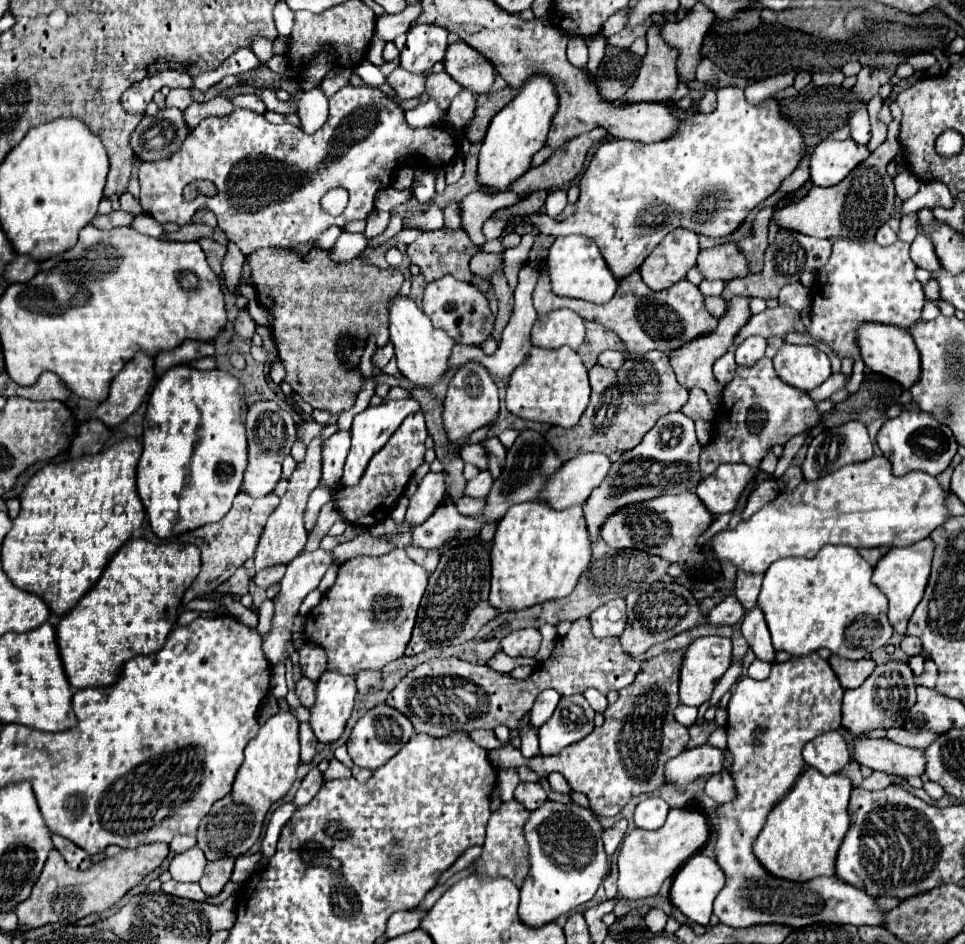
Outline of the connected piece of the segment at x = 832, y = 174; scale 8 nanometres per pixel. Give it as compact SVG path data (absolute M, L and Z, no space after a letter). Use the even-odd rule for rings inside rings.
M825 139L815 147L811 157L811 179L819 187L837 185L867 157L869 149L857 145L853 139Z

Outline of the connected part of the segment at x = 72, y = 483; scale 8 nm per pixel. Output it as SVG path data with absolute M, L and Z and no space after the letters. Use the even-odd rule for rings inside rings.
M123 439L103 453L87 455L59 465L45 465L25 485L21 493L21 511L17 519L13 519L13 529L3 541L1 561L11 583L27 593L41 597L53 615L63 617L79 603L79 599L99 581L103 569L117 553L117 549L125 545L133 531L139 529L145 521L145 511L135 487L135 471L141 451L143 447L137 439ZM117 503L125 507L123 515L113 513Z

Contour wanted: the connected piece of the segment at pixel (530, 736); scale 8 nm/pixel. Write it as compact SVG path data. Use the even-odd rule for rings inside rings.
M531 725L521 727L521 753L523 757L537 757L539 755L539 739L537 739L537 729Z

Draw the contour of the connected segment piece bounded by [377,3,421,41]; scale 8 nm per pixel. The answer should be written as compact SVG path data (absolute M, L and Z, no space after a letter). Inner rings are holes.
M421 3L405 7L401 13L397 15L381 15L377 19L377 35L383 37L385 41L393 41L397 35L403 35L411 29L409 23L413 23L421 13Z

